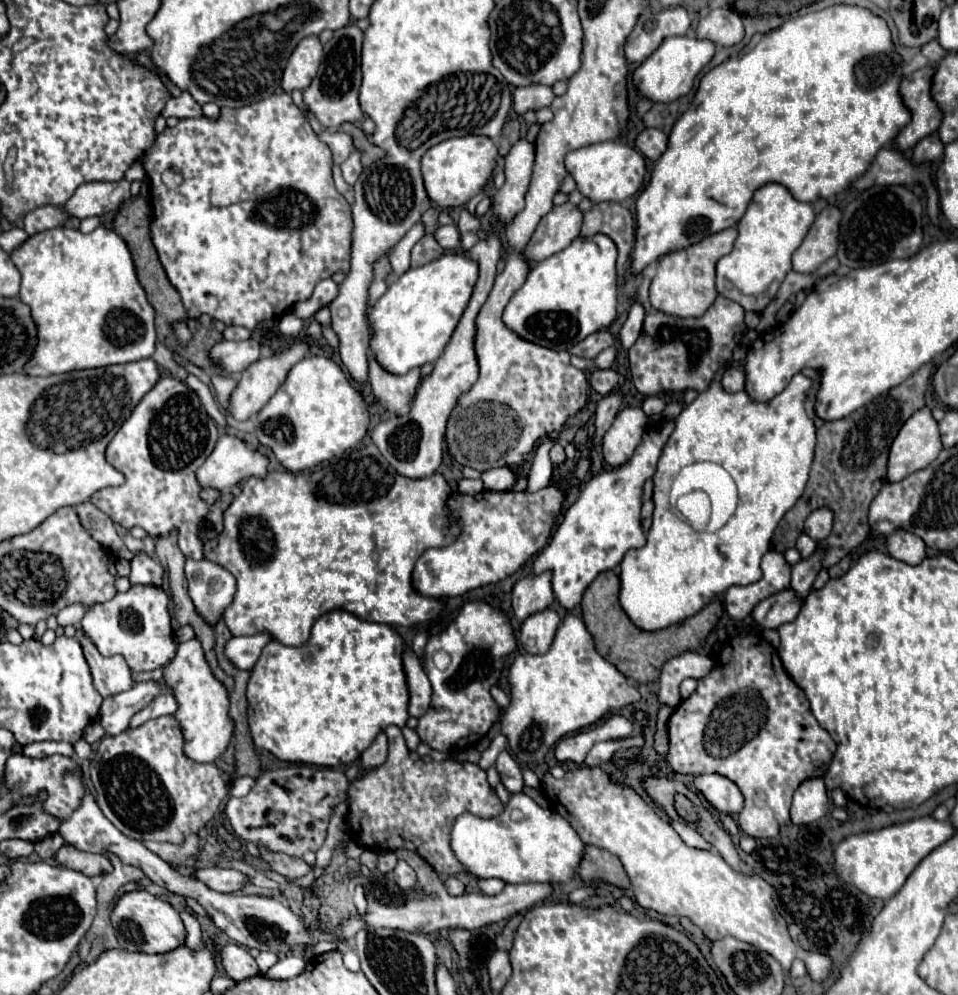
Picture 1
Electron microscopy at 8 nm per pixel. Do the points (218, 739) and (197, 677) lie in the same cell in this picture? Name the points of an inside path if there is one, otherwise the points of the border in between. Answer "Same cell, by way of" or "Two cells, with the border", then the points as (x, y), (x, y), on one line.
Same cell, by way of (216, 739)

